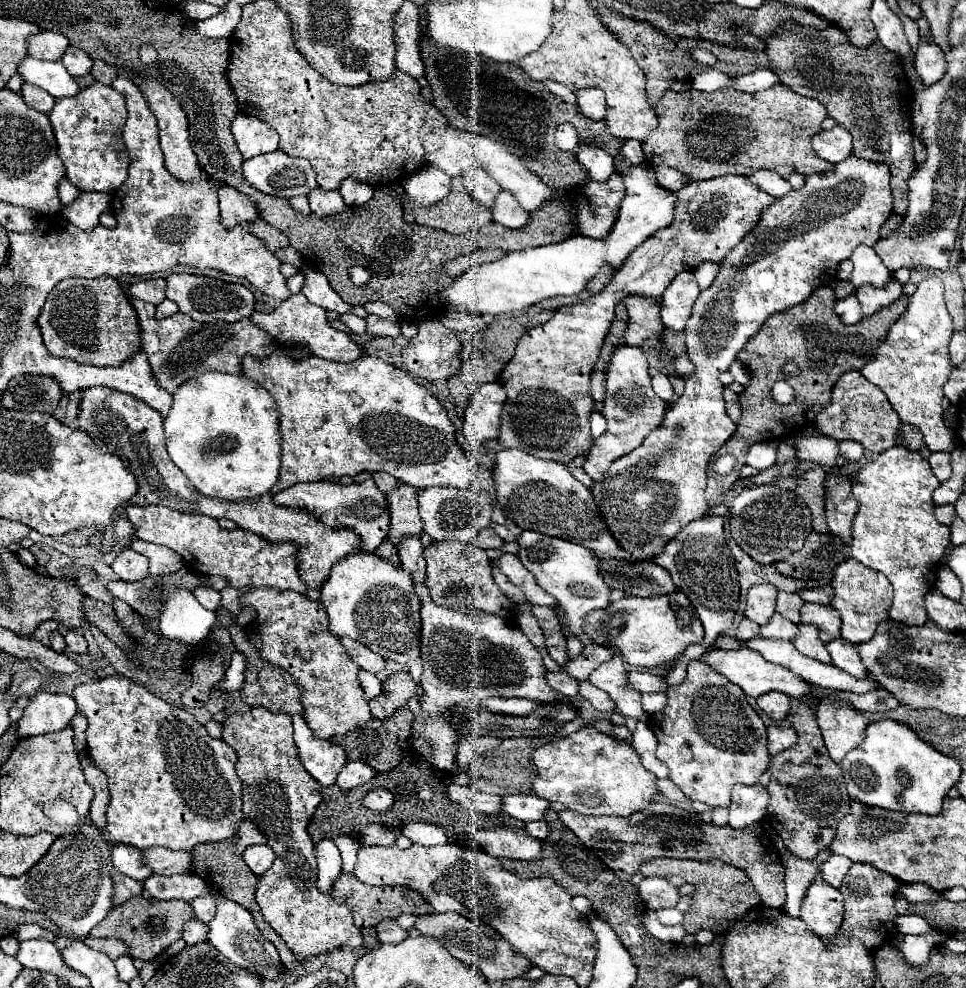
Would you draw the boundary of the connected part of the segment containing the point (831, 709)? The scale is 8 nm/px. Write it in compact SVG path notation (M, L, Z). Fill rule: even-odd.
M828 697L818 705L816 721L830 759L836 763L840 763L848 751L864 741L864 729L868 725L858 711L836 697Z

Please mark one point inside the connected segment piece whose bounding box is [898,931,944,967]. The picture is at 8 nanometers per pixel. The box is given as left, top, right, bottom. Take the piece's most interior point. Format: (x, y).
(915, 948)

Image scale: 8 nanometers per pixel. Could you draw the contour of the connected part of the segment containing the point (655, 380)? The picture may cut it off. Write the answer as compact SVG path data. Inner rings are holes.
M658 373L656 377L652 377L652 389L664 401L670 401L670 397L674 397L674 389L668 381L668 375L664 375L664 373Z

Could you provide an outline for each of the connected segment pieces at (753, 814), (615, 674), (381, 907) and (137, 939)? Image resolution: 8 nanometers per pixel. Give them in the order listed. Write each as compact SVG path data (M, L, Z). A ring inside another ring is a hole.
M736 785L732 789L732 805L728 825L732 829L746 829L766 817L768 791L762 785Z
M614 655L608 663L602 663L602 667L598 667L588 677L588 681L612 697L620 715L634 717L638 721L648 721L650 715L642 709L642 695L630 689L630 683L626 681L626 677L628 673L624 671L622 657Z
M342 873L334 887L332 887L332 897L338 901L338 903L344 903L350 907L352 915L354 915L354 923L356 927L376 927L380 921L384 919L396 919L398 915L402 913L412 913L412 915L428 915L428 913L434 913L434 909L430 909L428 901L414 889L410 887L380 887L380 889L374 889L362 881L358 881L354 875L350 873Z
M132 897L120 907L112 909L104 921L100 921L90 935L92 937L114 937L124 941L130 947L132 957L150 961L156 955L160 955L166 947L170 947L174 941L182 939L184 923L194 917L194 911L190 903L186 901L146 901L144 897Z

